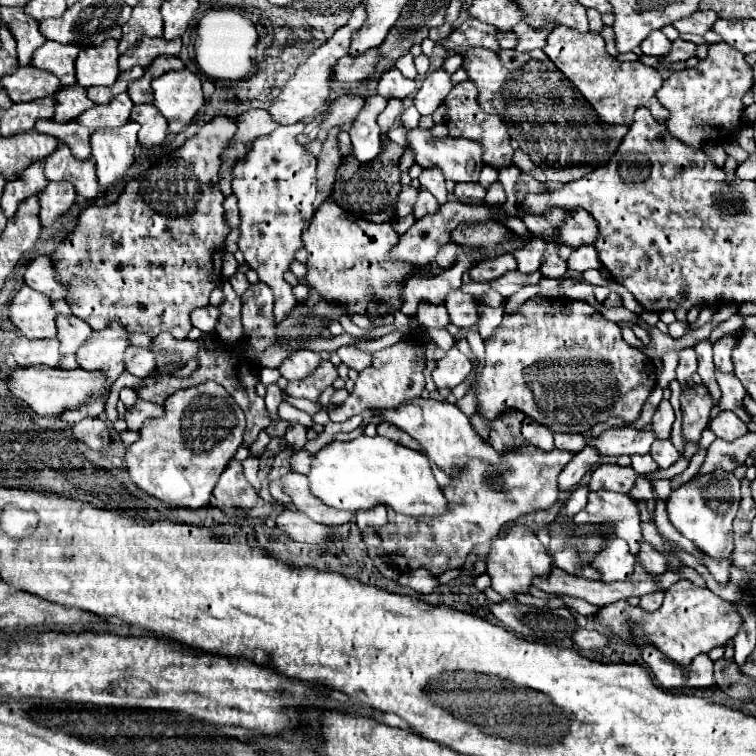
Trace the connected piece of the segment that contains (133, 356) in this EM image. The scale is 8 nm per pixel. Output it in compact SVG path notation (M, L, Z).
M130 346L126 348L126 370L136 376L136 378L144 378L148 376L152 370L154 370L154 354L148 350L148 348L136 348L136 346Z

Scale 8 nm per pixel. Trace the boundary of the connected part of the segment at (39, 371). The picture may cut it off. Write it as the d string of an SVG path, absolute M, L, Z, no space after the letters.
M44 364L22 368L16 366L14 372L6 378L8 390L20 400L24 400L32 412L40 416L58 416L64 410L80 408L84 402L88 402L92 396L106 396L106 378L102 372L86 372L82 368L76 370L62 370L62 368L50 368Z

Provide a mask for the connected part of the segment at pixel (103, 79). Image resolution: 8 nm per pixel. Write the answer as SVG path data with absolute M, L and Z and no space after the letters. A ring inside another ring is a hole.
M104 40L98 46L82 48L76 60L76 78L82 86L110 86L116 82L118 68L118 40Z

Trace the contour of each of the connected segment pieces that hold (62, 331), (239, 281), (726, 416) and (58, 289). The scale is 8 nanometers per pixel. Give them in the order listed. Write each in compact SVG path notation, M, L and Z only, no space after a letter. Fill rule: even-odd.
M58 316L58 342L60 354L74 354L92 334L92 328L76 316Z
M236 272L234 276L230 276L230 278L228 278L228 282L232 284L232 288L234 288L234 292L236 292L238 296L242 296L242 294L246 292L246 288L250 286L250 284L248 284L248 280L246 280L246 276L244 276L242 272Z
M720 412L716 418L710 420L710 428L718 438L726 442L732 442L738 436L744 436L748 432L746 424L734 412Z
M36 256L28 264L24 282L36 292L42 292L44 296L48 296L50 300L58 300L68 294L68 288L56 280L56 268L48 256Z

